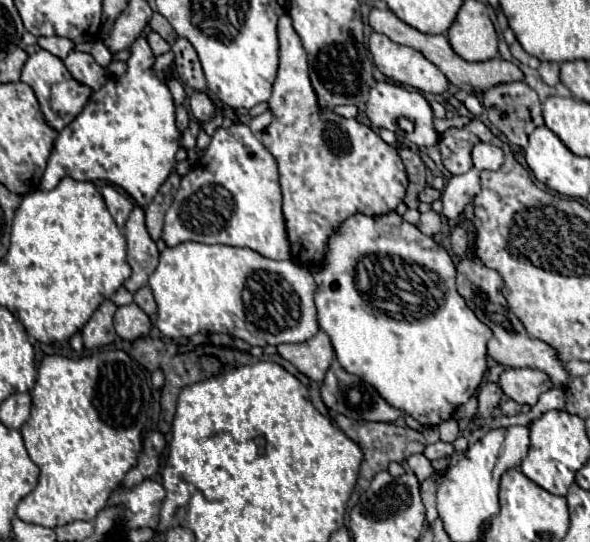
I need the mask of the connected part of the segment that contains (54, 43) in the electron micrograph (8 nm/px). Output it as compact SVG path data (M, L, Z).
M39 37L39 47L41 49L45 49L45 51L49 51L49 53L53 53L55 57L59 57L59 59L65 59L67 55L69 55L69 51L73 49L73 43L69 41L69 39L65 39L65 37Z

